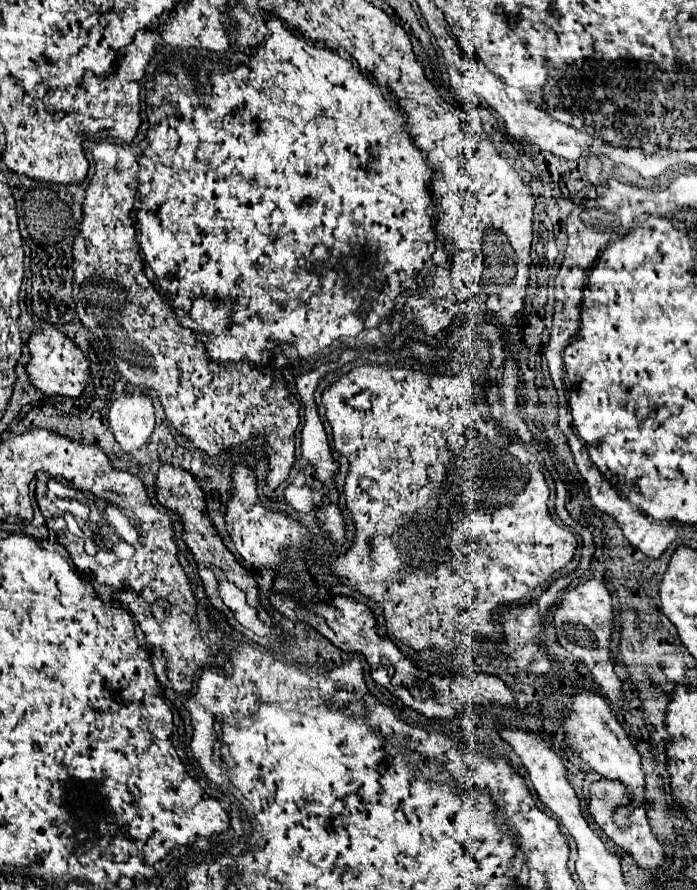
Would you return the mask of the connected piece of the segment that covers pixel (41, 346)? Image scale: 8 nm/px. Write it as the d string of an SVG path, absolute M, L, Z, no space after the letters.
M40 320L36 330L32 330L30 340L30 362L26 364L28 378L32 386L42 392L44 396L64 396L78 400L84 394L84 388L88 386L92 374L90 374L90 360L86 354L64 334L60 332L50 320Z

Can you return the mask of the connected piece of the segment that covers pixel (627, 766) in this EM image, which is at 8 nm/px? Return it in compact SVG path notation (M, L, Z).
M578 692L572 700L570 712L564 716L562 722L564 722L564 732L566 732L570 748L602 778L618 780L632 796L632 802L627 806L617 808L613 816L615 823L621 829L626 829L631 812L638 806L646 806L644 770L642 770L642 760L634 742L628 738L624 728L616 722L608 702L602 696L592 694L592 692Z

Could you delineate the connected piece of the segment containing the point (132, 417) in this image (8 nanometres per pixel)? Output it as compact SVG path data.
M122 394L110 408L110 428L124 452L148 442L154 430L154 406L148 394Z

